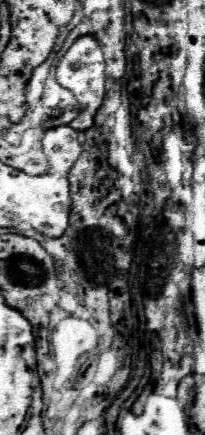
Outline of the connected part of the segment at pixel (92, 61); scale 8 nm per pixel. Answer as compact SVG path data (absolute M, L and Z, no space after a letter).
M80 36L72 48L62 56L62 60L58 62L58 68L56 68L56 80L68 88L78 104L82 106L80 114L70 122L72 128L76 128L78 132L84 132L88 130L92 124L94 124L94 118L96 118L96 112L100 108L100 104L104 102L104 56L102 56L102 50L96 42L94 36Z

